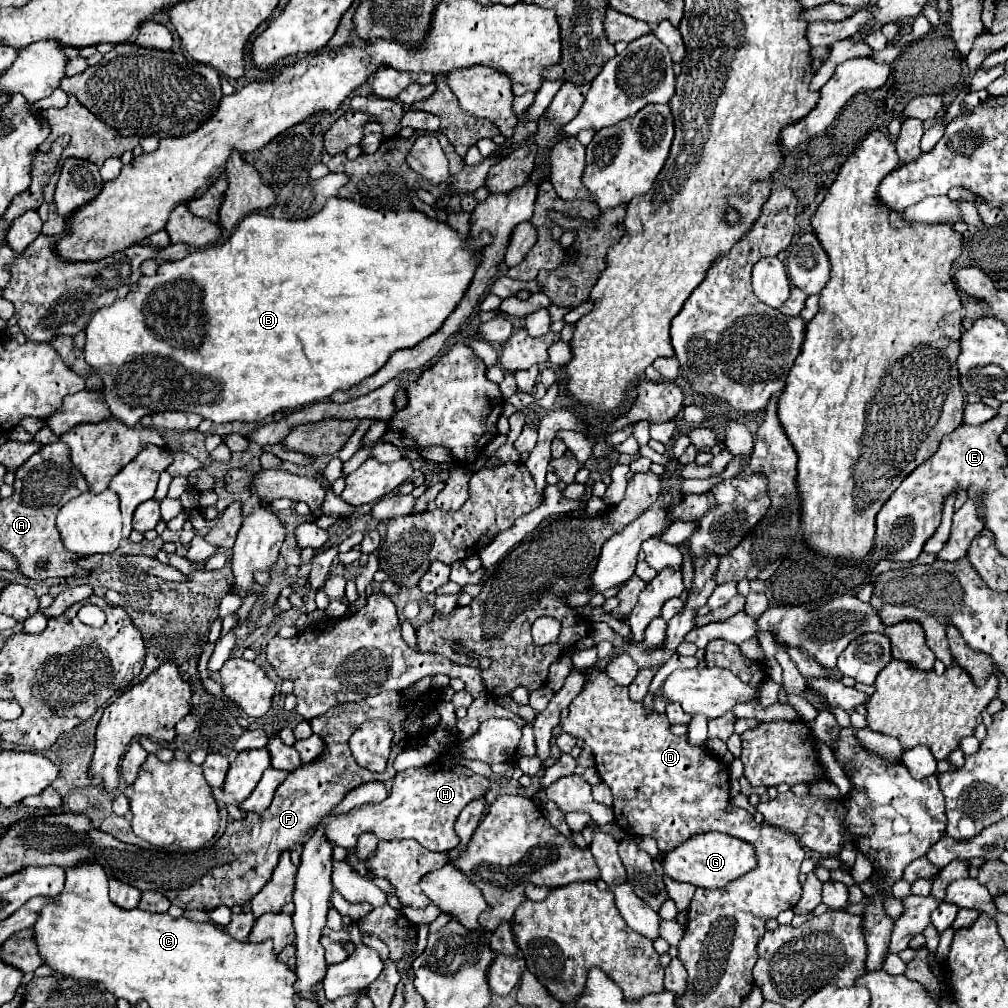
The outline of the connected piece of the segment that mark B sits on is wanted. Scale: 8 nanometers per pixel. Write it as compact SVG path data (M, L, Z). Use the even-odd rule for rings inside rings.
M329 198L327 204L313 216L305 220L279 220L267 214L253 212L245 216L231 236L223 244L205 246L203 250L193 250L187 258L177 262L163 262L155 276L141 276L133 290L123 298L117 300L109 308L97 310L93 314L85 334L85 362L99 374L103 380L105 402L111 410L111 416L127 426L135 426L143 416L155 412L193 412L203 418L209 418L215 424L225 422L263 422L267 416L273 416L281 410L297 410L313 402L327 400L337 390L349 390L369 374L377 372L387 358L399 350L409 348L421 338L427 338L443 320L453 312L457 302L467 290L475 266L479 262L479 250L491 242L489 234L481 234L475 242L471 242L471 252L465 248L465 240L457 236L457 232L439 220L427 218L419 210L401 210L401 212L383 212L383 210L369 210L359 206L357 202L349 202L343 198ZM123 368L123 380L115 380Z

